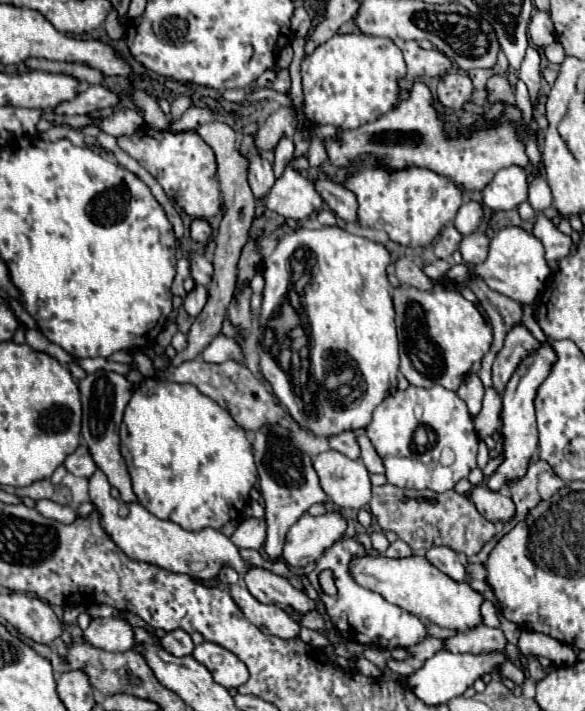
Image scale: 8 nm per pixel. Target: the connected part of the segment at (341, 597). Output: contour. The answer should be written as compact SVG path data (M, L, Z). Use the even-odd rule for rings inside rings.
M344 535L330 549L324 551L324 555L316 561L314 571L308 575L310 583L314 585L314 589L318 593L318 599L322 601L322 605L324 605L330 621L334 623L336 631L344 639L356 639L356 643L360 643L360 645L374 645L374 647L388 649L388 651L392 651L396 647L414 647L414 645L422 643L428 637L428 629L416 615L400 609L398 605L388 603L382 595L378 595L370 589L364 589L354 581L354 577L350 573L352 559L364 557L364 555L366 555L364 545L356 537ZM322 567L330 567L334 571L334 581L338 587L336 597L324 595L318 587L318 573L322 571Z

